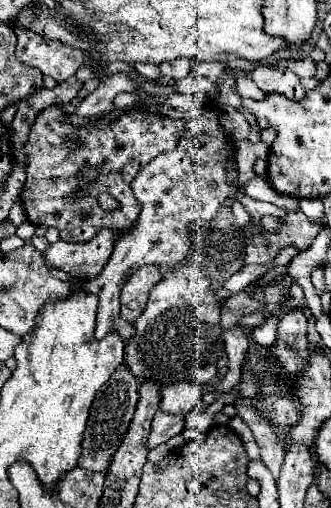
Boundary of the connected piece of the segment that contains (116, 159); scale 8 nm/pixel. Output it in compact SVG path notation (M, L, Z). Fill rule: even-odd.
M47 107L37 115L23 145L27 155L27 181L19 195L21 207L33 225L57 227L61 239L71 243L91 241L101 229L113 229L123 233L129 229L129 225L133 225L139 213L137 199L131 191L133 177L143 165L151 161L151 157L165 149L173 149L173 145L177 145L177 137L183 131L183 121L155 115L147 109L131 109L107 129L83 129L79 125L71 125L61 107ZM85 167L99 167L101 175L95 183L89 185L89 191L79 193L77 203L71 203L67 201L67 197L75 195L77 187L83 185L79 173ZM101 193L109 193L111 197L115 197L119 201L119 207L113 211L101 209L97 203L97 197ZM81 205L85 207L89 219L77 221L79 213L73 211Z

